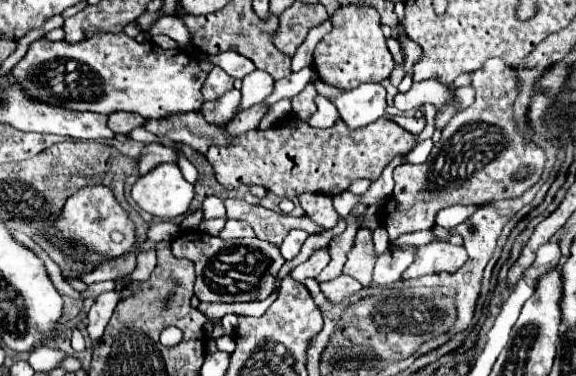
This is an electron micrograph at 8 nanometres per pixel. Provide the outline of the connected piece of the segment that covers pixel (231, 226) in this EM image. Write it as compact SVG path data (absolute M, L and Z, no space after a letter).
M227 220L223 232L219 234L219 238L245 238L245 236L255 236L255 232L251 230L251 226L247 222L241 222L241 220Z

